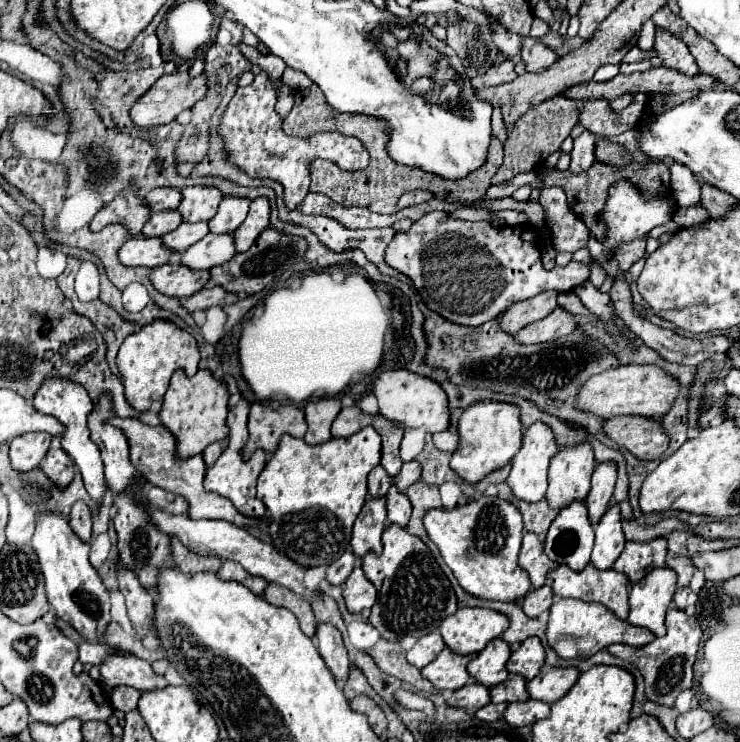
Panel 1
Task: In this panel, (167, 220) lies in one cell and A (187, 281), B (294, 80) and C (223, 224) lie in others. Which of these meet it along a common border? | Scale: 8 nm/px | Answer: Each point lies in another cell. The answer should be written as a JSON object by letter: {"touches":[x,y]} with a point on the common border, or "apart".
{"A":"apart","B":"apart","C":"apart"}

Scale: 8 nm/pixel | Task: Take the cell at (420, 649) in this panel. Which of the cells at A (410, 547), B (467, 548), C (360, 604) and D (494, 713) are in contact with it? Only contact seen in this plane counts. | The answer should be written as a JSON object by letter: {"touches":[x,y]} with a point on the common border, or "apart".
{"A":{"touches":[428,633]},"B":"apart","C":"apart","D":"apart"}

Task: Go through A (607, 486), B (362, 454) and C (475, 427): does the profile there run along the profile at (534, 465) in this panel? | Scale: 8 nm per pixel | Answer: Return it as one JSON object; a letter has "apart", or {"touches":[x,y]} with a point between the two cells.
{"A":"apart","B":"apart","C":{"touches":[519,448]}}

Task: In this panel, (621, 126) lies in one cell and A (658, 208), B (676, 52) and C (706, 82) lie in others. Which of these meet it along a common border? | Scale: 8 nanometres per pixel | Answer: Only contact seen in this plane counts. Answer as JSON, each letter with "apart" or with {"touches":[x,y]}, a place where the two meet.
{"A":"apart","B":"apart","C":{"touches":[594,99]}}

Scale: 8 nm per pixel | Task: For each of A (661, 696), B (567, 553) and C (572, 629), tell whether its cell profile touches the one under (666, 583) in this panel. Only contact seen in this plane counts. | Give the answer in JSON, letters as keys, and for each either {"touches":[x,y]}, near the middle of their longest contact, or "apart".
{"A":{"touches":[664,624]},"B":"apart","C":{"touches":[641,626]}}

